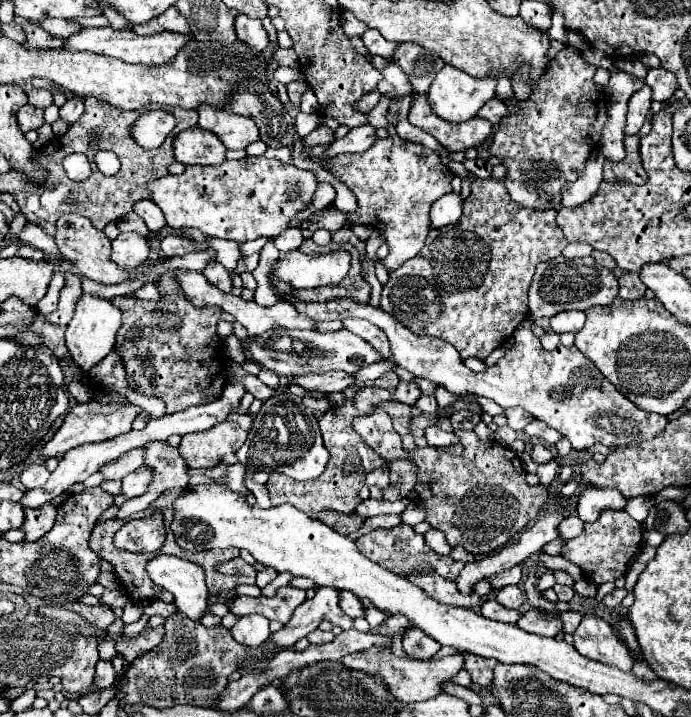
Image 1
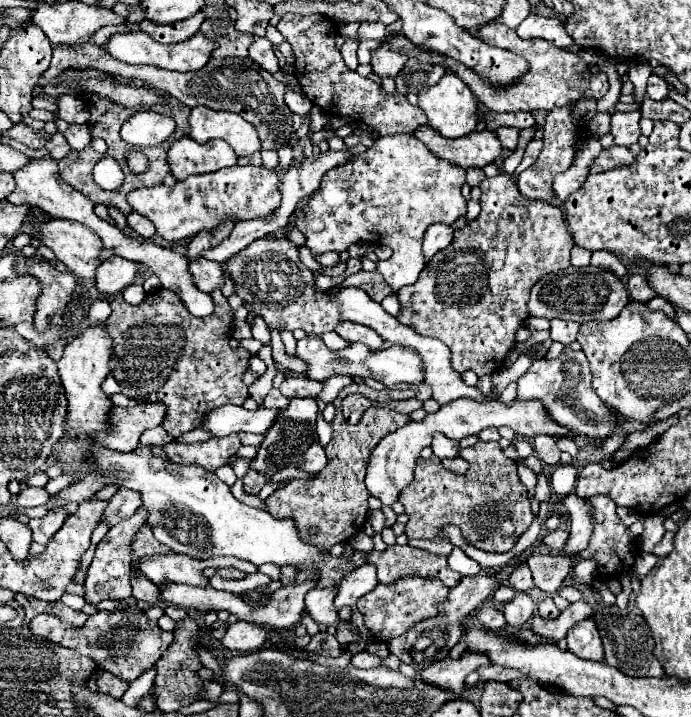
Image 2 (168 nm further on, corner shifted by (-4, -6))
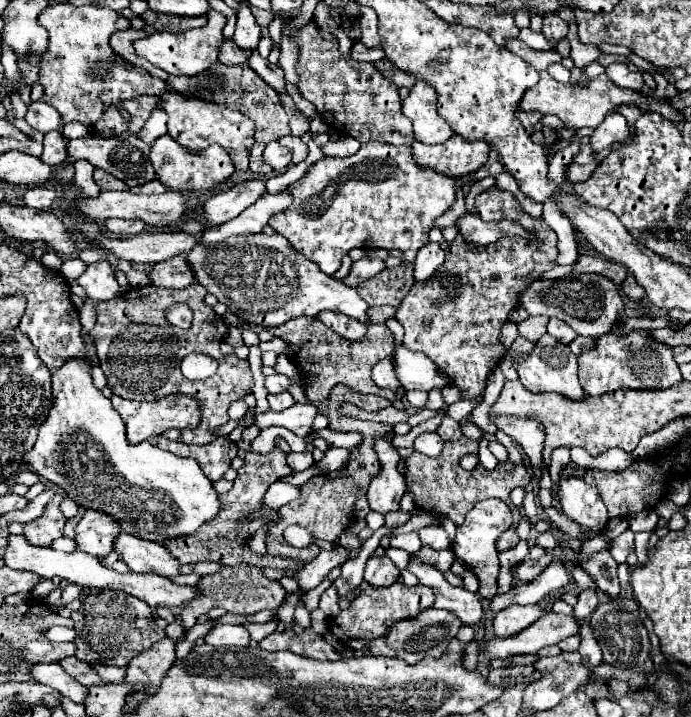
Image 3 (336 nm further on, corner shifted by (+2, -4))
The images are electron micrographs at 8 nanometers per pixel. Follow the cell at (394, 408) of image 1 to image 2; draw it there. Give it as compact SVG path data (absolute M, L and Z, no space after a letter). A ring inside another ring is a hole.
M334 402L336 406L336 416L332 420L332 440L330 444L326 446L326 456L328 456L328 464L326 468L314 478L314 480L290 480L286 486L278 488L268 500L268 510L274 518L292 518L296 522L296 528L298 528L298 534L308 542L308 544L314 544L316 548L330 548L334 544L340 544L340 542L346 542L350 540L354 534L358 534L364 524L366 524L366 516L368 516L368 496L370 492L366 490L364 486L364 472L366 472L366 466L368 466L368 460L370 460L370 454L372 450L376 448L376 444L392 430L396 430L398 426L404 426L410 422L410 418L406 414L398 414L390 408L372 408L372 418L370 420L362 420L358 424L348 424L338 408L338 402ZM308 526L318 526L320 528L320 534L318 536L308 536Z

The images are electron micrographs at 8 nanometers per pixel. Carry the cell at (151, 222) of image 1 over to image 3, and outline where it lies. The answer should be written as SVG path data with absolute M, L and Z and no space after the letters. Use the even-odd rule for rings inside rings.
M110 218L104 222L106 230L114 236L134 236L134 234L140 234L146 230L146 224L142 220L116 220L116 218Z

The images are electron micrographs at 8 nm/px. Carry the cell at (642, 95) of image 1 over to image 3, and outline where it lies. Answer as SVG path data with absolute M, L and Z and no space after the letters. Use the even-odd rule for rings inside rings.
M618 112L614 114L606 114L604 122L596 128L596 132L592 134L592 148L596 152L612 146L614 142L626 142L630 138L630 130L626 124L626 118Z

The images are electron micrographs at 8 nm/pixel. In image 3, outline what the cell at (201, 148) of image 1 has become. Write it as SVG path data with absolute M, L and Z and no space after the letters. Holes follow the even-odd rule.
M168 134L160 136L152 144L150 162L156 170L158 180L172 190L204 192L204 190L218 186L220 182L224 182L234 172L234 164L230 162L230 156L226 154L226 150L222 150L222 146L210 146L204 152L190 152L184 146L180 146L178 142L174 142L174 138L170 138Z

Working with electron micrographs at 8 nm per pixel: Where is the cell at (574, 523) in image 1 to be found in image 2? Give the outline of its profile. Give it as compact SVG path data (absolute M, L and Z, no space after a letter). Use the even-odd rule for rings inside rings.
M554 530L554 532L550 532L550 534L546 534L546 536L542 538L542 542L544 542L550 550L554 550L554 552L560 552L560 550L564 548L566 540L568 540L568 532L566 532L566 530Z

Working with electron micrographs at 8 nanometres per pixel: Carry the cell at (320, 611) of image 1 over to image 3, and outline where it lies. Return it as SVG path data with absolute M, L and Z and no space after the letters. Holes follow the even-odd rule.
M372 556L366 562L364 580L370 586L390 586L400 578L400 570L388 556Z

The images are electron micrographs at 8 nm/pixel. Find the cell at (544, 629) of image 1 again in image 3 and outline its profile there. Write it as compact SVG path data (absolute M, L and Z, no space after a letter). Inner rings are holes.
M582 590L580 596L578 596L578 604L574 606L574 614L572 616L576 620L586 620L596 606L598 606L596 592L594 590Z

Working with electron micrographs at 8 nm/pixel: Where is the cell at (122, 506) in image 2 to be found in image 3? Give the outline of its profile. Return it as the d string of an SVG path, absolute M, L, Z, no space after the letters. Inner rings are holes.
M86 510L84 518L76 526L76 542L82 552L96 558L106 556L114 548L114 538L120 534L118 522L110 514L98 514L98 510Z

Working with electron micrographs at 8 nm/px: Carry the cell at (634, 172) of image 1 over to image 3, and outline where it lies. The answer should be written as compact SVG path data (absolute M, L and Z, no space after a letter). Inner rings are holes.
M584 144L578 152L578 156L572 160L570 168L568 168L568 180L570 182L584 182L586 178L590 178L590 174L594 174L594 170L598 168L598 160L596 160L596 152L590 144Z

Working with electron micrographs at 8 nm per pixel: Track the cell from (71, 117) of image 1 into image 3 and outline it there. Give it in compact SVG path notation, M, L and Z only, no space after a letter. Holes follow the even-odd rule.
M90 132L82 138L68 140L68 156L70 158L74 158L74 160L84 158L84 160L92 162L94 166L104 168L106 172L124 180L128 186L140 186L140 184L146 184L156 178L148 154L150 154L150 144L142 142L138 136L134 136L130 132L124 132L116 138L98 138L94 132Z

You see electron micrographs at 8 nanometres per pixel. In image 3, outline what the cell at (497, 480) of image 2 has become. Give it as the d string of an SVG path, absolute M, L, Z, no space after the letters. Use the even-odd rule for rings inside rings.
M460 438L460 440L454 440L454 442L446 442L444 450L442 450L442 454L438 458L430 458L426 454L414 452L412 456L406 458L406 474L404 474L406 476L406 492L412 494L416 508L420 508L424 512L430 512L434 516L450 518L456 526L460 526L464 522L466 514L474 508L476 502L486 500L486 498L500 498L500 500L504 500L510 506L512 514L514 514L514 522L498 538L496 548L498 548L498 552L510 550L520 540L518 534L516 534L516 528L518 528L518 522L522 518L518 508L510 500L510 490L516 488L516 486L526 486L530 482L530 474L528 474L524 464L516 464L514 466L512 462L500 462L494 470L486 470L482 464L478 464L474 470L466 472L460 466L460 458L466 456L466 454L478 454L478 442L476 440Z

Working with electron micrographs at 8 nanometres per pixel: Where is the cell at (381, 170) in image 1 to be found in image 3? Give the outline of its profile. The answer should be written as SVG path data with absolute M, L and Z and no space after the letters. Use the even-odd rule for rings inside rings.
M366 142L354 156L322 158L314 162L304 178L290 186L294 204L288 210L276 214L270 220L270 226L288 238L288 242L300 254L316 262L318 268L330 276L340 268L340 260L350 248L396 248L402 252L404 266L414 264L416 252L428 242L428 232L436 218L454 206L458 178L446 178L444 174L438 174L438 170L418 166L412 156L414 154L410 146Z

